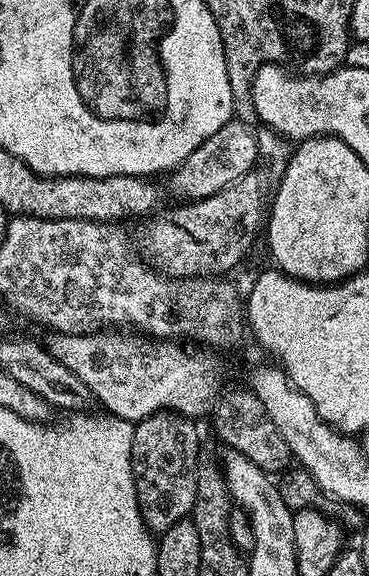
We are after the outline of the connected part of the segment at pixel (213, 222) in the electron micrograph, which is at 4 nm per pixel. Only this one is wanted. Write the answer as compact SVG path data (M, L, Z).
M249 170L240 180L212 196L190 200L178 204L175 210L153 215L142 230L141 257L170 278L226 276L233 266L241 264L254 241L257 238L259 241L268 214L267 175L260 170Z

